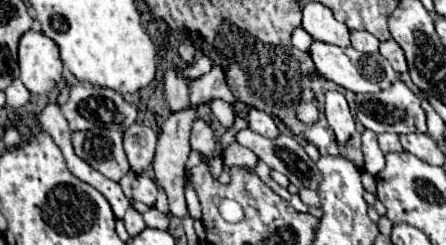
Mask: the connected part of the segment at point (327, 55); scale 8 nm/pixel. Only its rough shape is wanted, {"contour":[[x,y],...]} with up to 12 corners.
{"contour":[[303,27],[293,45],[317,73],[353,93],[379,93],[397,73],[381,53],[313,41]]}

